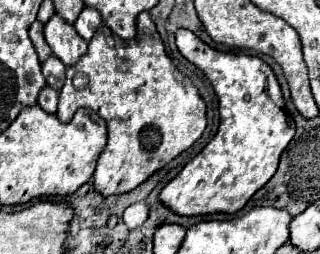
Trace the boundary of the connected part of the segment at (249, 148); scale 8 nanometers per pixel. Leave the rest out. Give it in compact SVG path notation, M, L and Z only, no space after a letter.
M178 29L176 31L176 45L178 51L196 65L210 81L212 89L218 97L218 111L220 111L220 127L214 139L190 161L184 165L184 169L162 187L160 201L178 215L210 215L210 213L238 213L250 197L264 187L270 177L276 173L278 159L288 147L290 139L294 137L294 123L288 123L284 113L284 99L280 85L272 73L272 69L260 59L250 55L234 55L234 53L222 53L212 47L208 47L204 41L200 41L192 31Z

